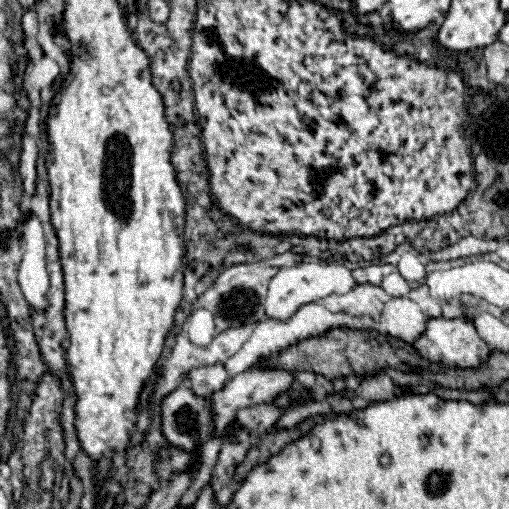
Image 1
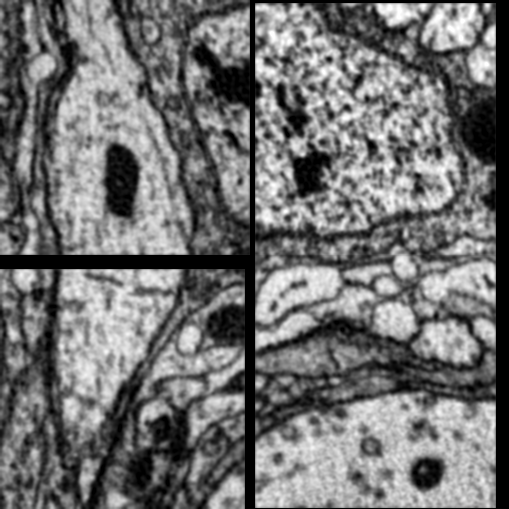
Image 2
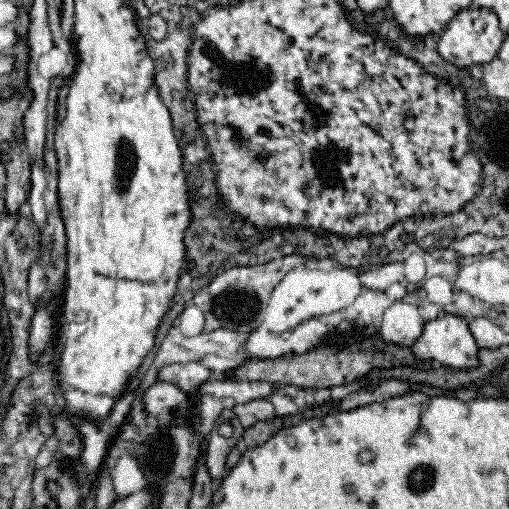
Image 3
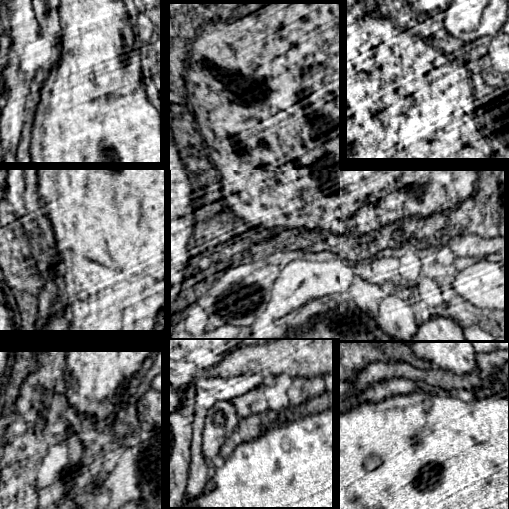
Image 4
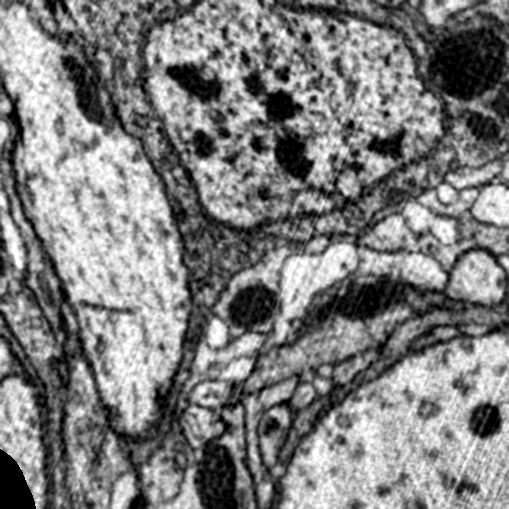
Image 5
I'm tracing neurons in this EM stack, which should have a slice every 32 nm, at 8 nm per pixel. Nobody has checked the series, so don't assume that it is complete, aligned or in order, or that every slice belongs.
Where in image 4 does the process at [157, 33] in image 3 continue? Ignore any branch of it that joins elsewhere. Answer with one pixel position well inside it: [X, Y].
[144, 28]

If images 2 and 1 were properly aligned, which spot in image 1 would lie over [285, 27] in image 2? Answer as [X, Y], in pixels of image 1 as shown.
[300, 30]

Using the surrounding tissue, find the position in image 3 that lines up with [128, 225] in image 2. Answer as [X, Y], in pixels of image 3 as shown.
[129, 221]

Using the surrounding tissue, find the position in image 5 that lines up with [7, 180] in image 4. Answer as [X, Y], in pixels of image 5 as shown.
[8, 251]

